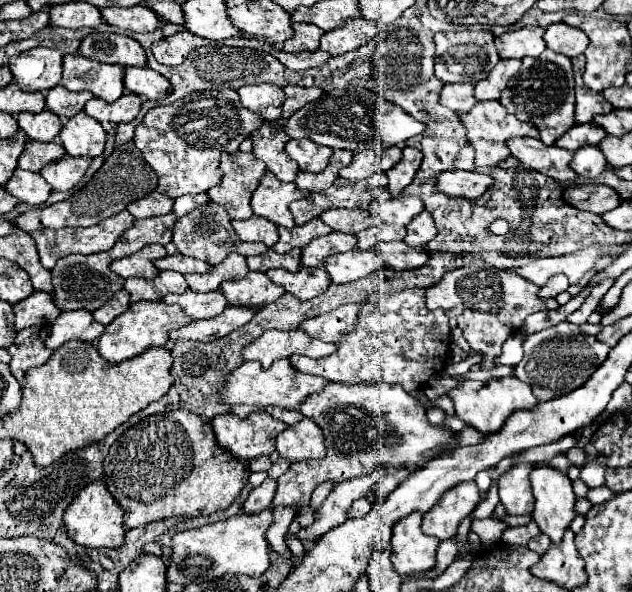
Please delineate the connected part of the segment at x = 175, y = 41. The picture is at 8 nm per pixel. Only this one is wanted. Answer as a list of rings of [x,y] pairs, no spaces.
[[[182,30],[174,36],[166,36],[158,42],[152,44],[152,52],[154,56],[158,58],[160,64],[166,64],[166,66],[176,66],[180,64],[194,48],[200,48],[200,46],[212,46],[216,42],[209,40],[207,38],[200,38],[188,30]]]

